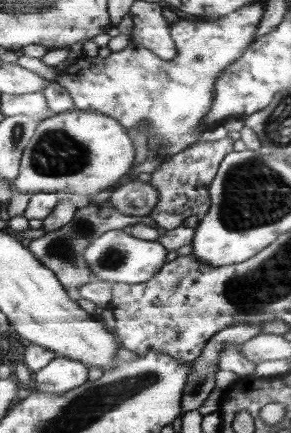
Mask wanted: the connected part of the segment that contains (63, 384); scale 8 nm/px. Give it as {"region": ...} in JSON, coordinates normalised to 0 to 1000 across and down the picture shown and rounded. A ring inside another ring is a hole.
{"region":[[[203,822],[117,866],[110,903],[148,908],[223,908],[299,882],[296,841],[265,829]]]}

